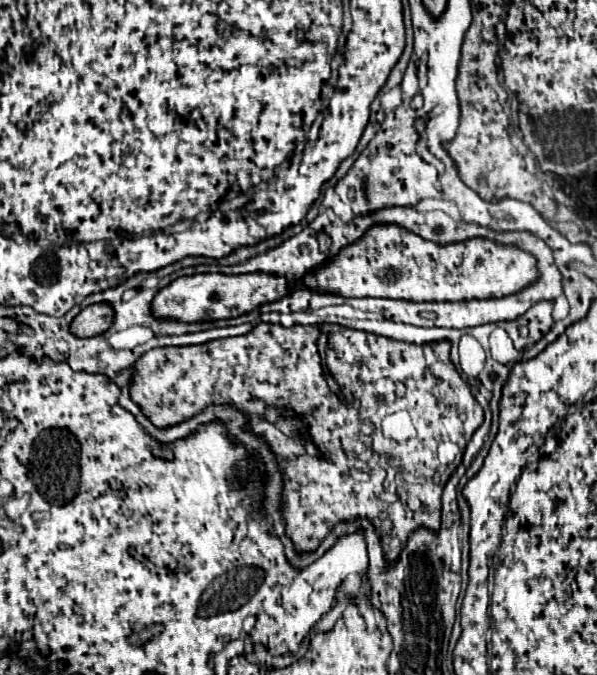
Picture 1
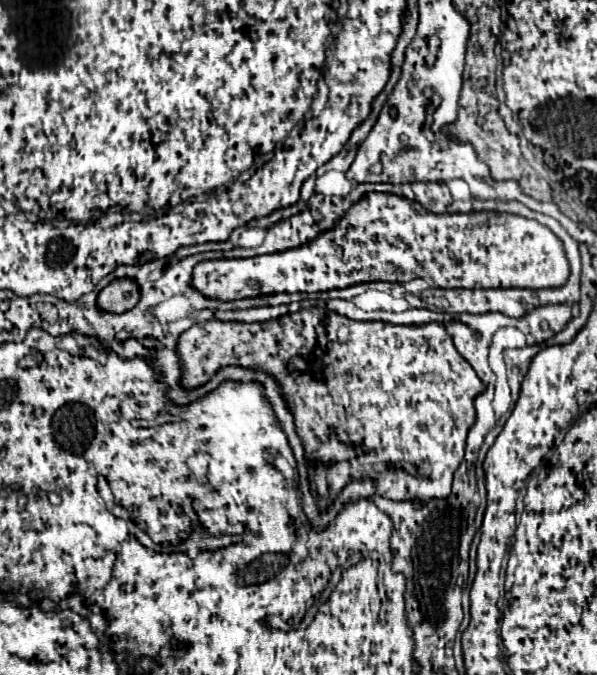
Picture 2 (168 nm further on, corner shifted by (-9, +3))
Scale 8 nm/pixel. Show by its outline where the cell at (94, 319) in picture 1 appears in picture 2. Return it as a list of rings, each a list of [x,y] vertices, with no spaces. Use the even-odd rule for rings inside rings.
[[[114,280],[98,294],[98,304],[104,312],[128,312],[136,306],[140,294],[132,280]]]

